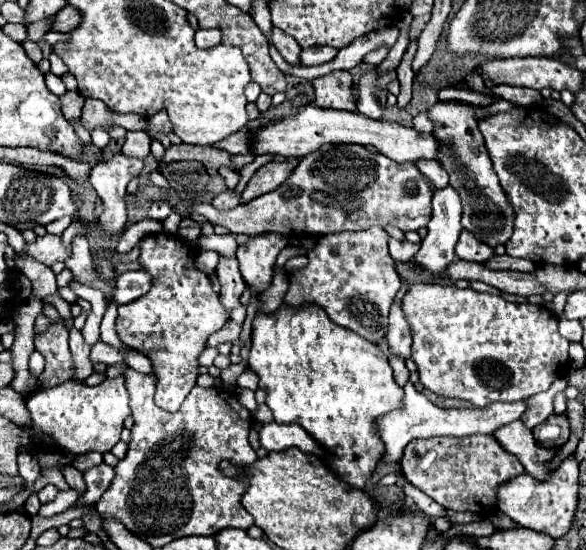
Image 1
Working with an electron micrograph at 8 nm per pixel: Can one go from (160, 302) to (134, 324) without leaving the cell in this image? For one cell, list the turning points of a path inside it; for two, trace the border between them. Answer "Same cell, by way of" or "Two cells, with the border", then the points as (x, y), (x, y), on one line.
Same cell, by way of (143, 302)

